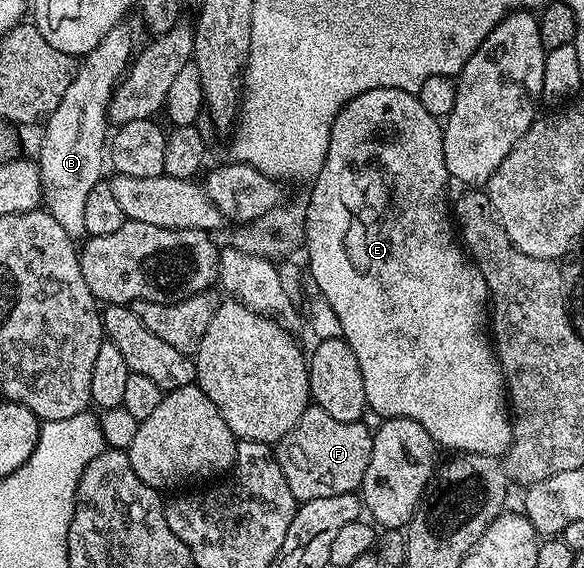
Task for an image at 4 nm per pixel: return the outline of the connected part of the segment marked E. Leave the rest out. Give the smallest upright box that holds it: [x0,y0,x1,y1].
[305,88,511,458]

